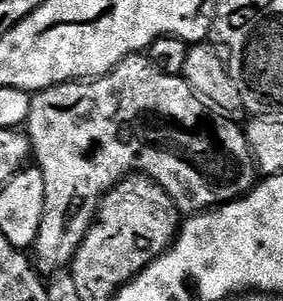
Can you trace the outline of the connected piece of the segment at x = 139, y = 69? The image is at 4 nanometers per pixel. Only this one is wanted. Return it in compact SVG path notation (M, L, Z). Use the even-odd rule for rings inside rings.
M148 56L125 58L104 78L94 78L80 82L64 82L46 90L38 90L32 95L32 99L33 103L31 104L31 112L27 123L27 137L31 143L32 153L35 155L36 165L40 166L43 172L43 184L47 184L47 196L43 208L43 224L39 226L39 236L35 247L35 253L37 253L37 256L35 254L35 265L42 275L53 276L64 271L72 263L75 252L83 244L87 232L93 229L93 222L97 219L97 210L101 206L101 199L131 174L146 174L151 180L158 182L167 192L167 196L171 196L171 200L178 210L185 216L204 214L206 210L216 210L219 206L234 202L236 198L248 194L259 181L257 164L253 161L253 153L249 147L249 141L245 139L244 129L240 125L237 127L233 123L236 121L232 117L226 116L210 106L201 95L195 93L186 84L184 77L163 72L155 65L153 59Z

